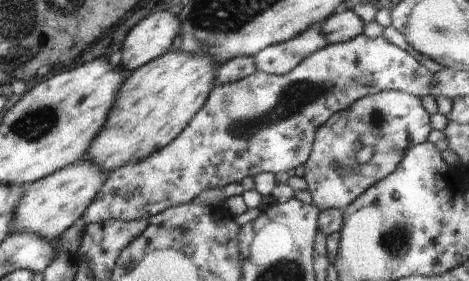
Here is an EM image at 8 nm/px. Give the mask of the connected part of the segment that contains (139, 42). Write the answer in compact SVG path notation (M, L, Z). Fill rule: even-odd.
M162 11L144 17L126 35L122 43L119 67L126 77L177 45L181 25L174 11Z

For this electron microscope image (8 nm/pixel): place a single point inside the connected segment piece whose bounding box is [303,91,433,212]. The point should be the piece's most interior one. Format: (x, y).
(391, 122)

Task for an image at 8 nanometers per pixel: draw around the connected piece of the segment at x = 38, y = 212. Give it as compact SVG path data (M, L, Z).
M84 158L74 165L54 171L30 186L24 186L23 198L15 208L11 233L30 233L47 241L58 238L84 214L95 196L99 194L107 174Z

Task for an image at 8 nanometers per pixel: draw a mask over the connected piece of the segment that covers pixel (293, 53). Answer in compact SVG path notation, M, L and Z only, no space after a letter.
M313 23L306 32L293 39L263 48L253 56L257 70L271 75L288 74L301 60L327 45L321 24Z

